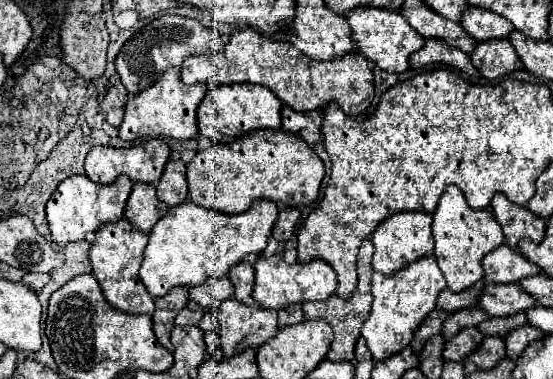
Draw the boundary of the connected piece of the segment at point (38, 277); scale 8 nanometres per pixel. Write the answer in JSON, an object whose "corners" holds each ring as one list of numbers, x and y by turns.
{"corners":[[26,274,22,278,22,284,26,284,28,288,32,288,34,292,40,292,48,284,48,280,50,280,48,274]]}

